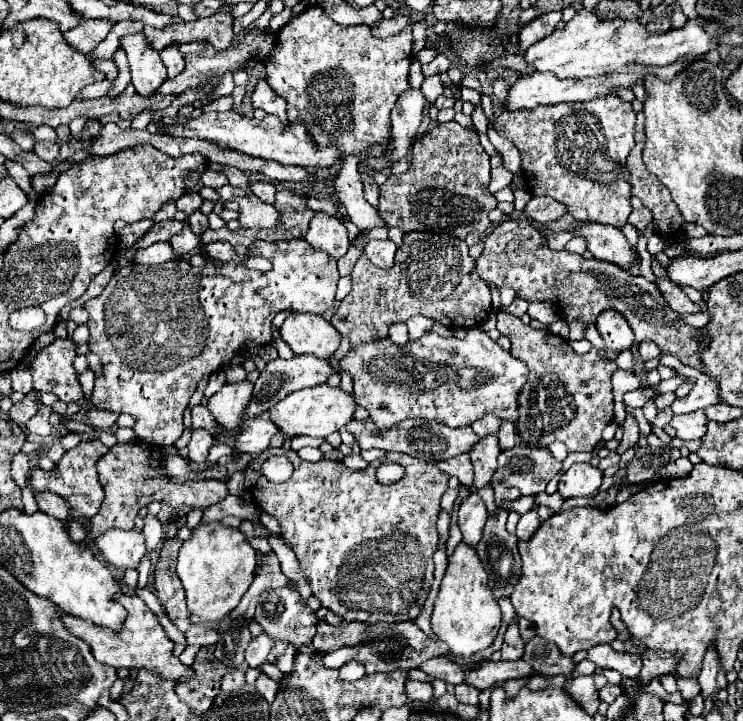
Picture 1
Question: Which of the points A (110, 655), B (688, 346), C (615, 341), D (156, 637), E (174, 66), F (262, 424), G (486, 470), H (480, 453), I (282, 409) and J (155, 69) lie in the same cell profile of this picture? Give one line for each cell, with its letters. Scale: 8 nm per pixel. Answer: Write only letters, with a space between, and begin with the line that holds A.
A D
B
C
E
F
G H
I
J

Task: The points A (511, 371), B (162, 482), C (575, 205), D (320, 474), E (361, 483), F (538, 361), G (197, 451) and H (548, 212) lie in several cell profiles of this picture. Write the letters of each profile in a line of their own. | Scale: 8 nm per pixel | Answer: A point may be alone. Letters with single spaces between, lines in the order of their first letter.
A
B
C
D E
F
G
H

